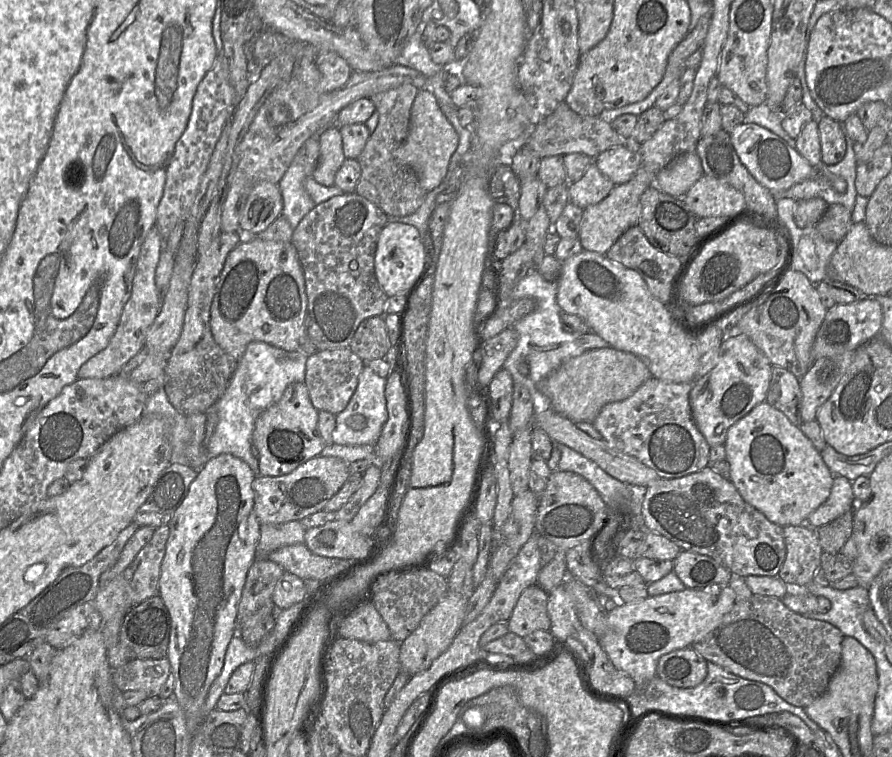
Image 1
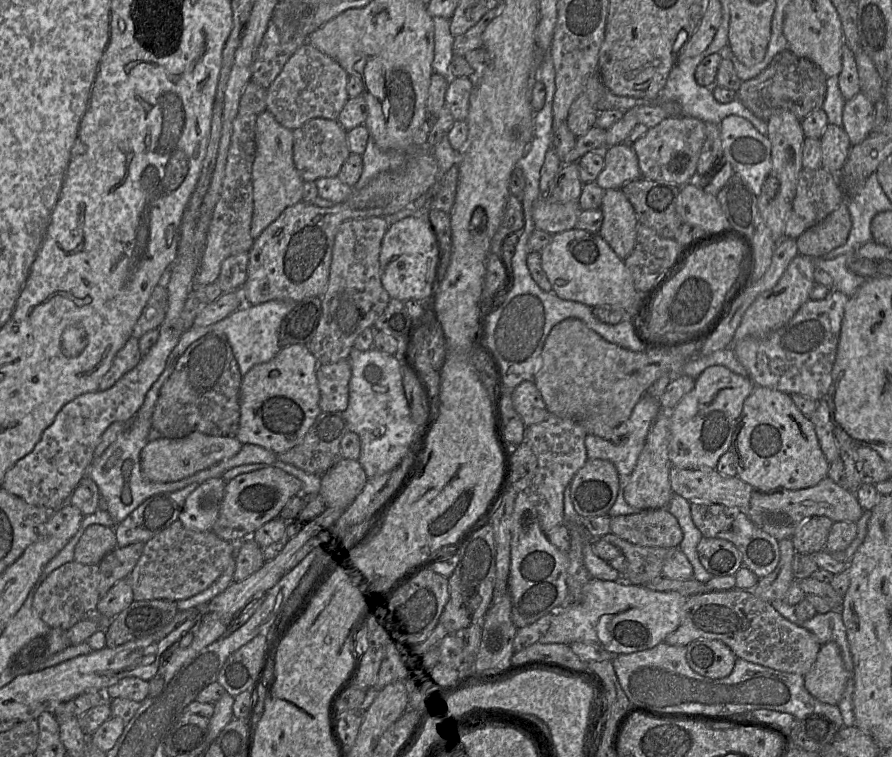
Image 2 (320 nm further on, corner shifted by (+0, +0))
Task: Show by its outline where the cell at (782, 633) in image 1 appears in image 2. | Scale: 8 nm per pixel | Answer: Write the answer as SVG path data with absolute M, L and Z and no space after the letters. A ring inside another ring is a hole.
M736 588L689 596L682 610L679 627L664 642L687 646L699 639L720 640L737 658L802 676L810 670L822 646L814 634L781 616L772 603L757 598L751 590Z

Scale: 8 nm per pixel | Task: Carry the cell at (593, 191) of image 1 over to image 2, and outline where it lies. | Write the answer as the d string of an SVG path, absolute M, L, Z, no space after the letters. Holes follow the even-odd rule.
M628 142L604 149L604 167L596 183L604 190L620 189L624 184L642 178L637 155Z

